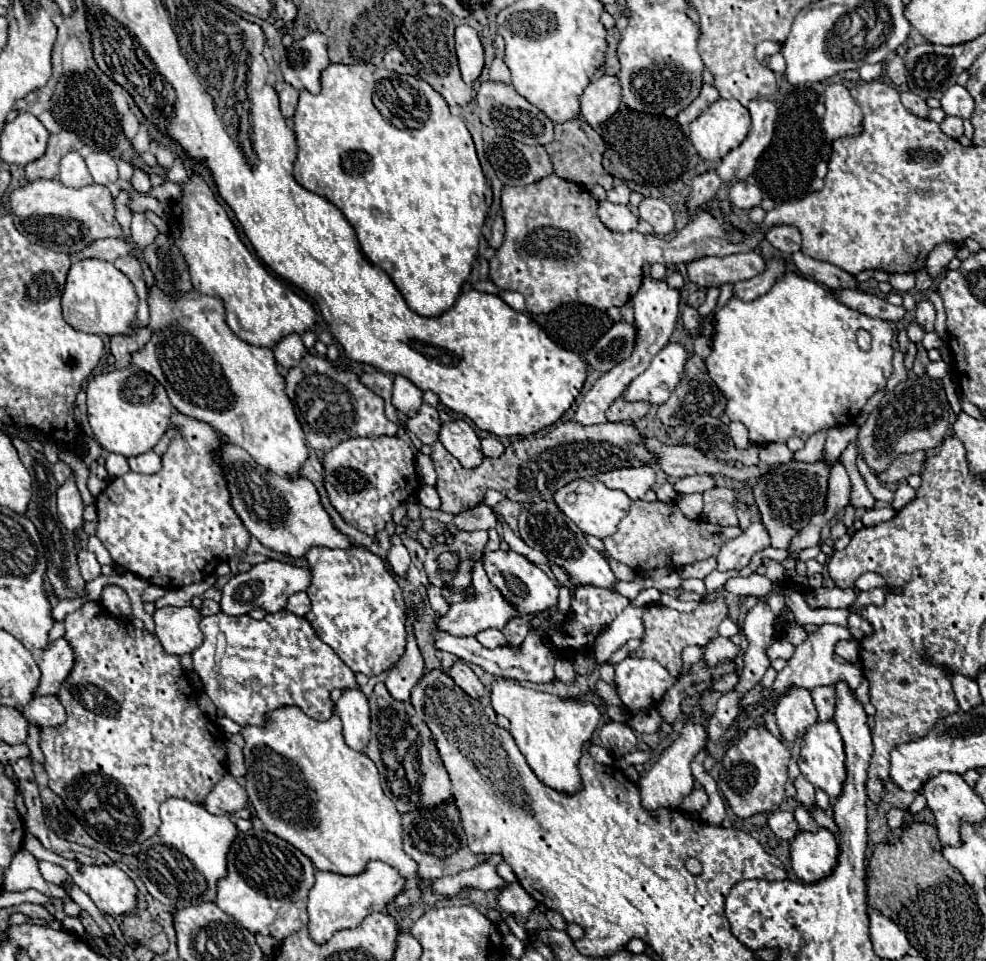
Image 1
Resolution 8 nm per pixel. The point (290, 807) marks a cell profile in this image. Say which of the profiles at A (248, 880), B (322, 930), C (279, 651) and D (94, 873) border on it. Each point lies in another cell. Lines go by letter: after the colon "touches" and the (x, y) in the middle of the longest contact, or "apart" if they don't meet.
A: touches (293, 846)
B: touches (364, 868)
C: touches (285, 705)
D: apart

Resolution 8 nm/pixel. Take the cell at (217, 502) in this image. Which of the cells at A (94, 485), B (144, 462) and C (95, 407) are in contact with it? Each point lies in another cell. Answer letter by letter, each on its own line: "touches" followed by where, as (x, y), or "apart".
A: touches (101, 491)
B: touches (149, 474)
C: touches (169, 418)

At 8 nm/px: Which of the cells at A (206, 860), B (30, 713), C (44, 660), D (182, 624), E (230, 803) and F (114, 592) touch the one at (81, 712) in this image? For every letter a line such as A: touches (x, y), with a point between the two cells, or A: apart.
A: touches (160, 818)
B: touches (64, 711)
C: touches (73, 662)
D: touches (163, 647)
E: touches (212, 786)
F: touches (111, 613)

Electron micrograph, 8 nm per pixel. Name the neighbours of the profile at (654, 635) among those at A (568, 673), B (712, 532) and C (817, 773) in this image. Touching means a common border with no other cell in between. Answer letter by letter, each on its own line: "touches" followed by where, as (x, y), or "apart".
A: apart
B: apart
C: apart

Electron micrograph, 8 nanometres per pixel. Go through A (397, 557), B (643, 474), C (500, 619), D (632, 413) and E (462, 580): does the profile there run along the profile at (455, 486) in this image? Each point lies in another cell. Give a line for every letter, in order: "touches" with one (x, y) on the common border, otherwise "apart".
A: apart
B: touches (623, 468)
C: apart
D: touches (620, 421)
E: apart

